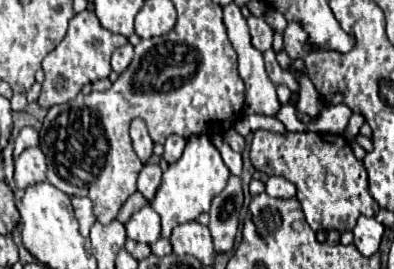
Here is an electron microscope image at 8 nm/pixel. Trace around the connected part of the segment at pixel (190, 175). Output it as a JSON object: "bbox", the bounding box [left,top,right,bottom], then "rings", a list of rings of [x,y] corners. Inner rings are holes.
{"bbox":[150,135,230,237],"rings":[[[206,135],[190,137],[182,157],[164,171],[162,183],[160,183],[154,199],[150,201],[150,207],[162,219],[162,237],[170,237],[170,233],[176,225],[194,221],[200,213],[208,211],[212,199],[226,187],[228,177],[230,177],[230,171],[224,165],[218,149],[210,143],[210,139]]]}

